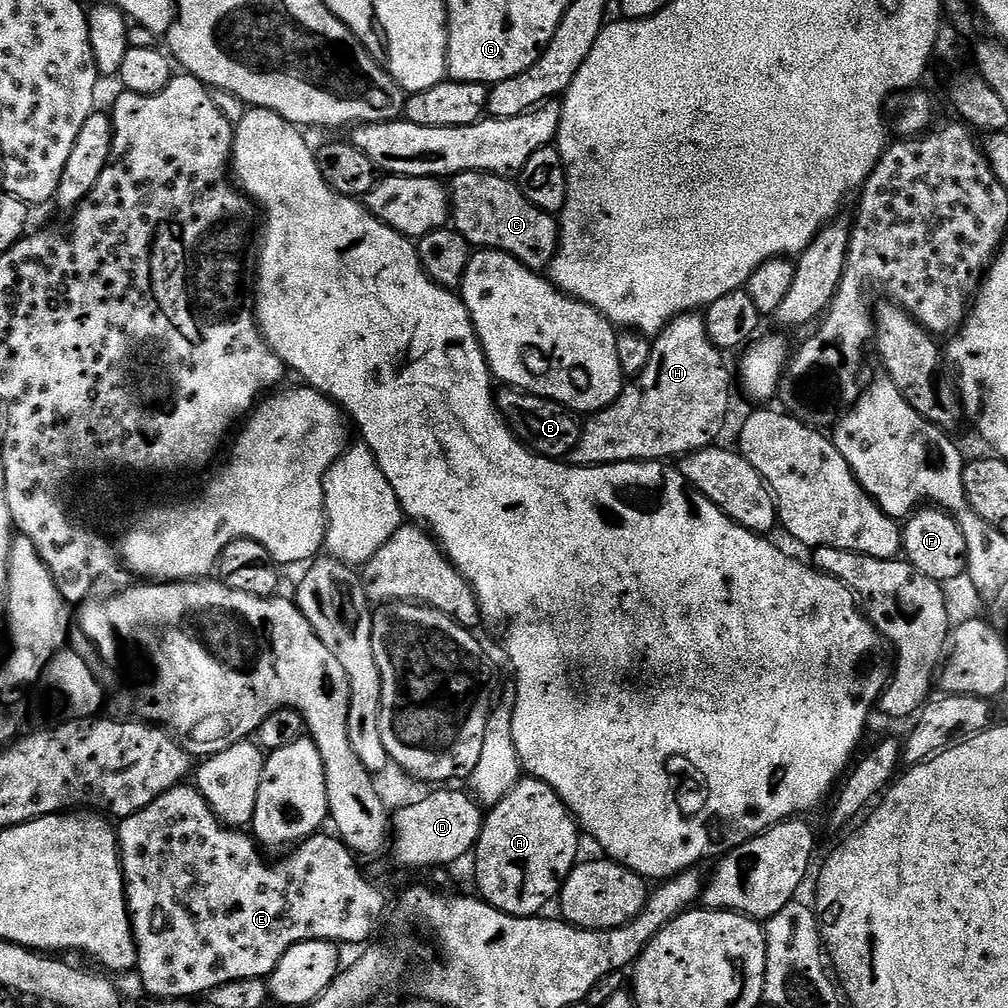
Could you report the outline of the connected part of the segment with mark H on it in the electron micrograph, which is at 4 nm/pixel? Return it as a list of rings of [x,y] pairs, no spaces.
[[[685,314],[676,316],[665,326],[660,333],[651,341],[652,349],[650,350],[650,362],[646,362],[646,370],[635,378],[629,379],[620,397],[617,398],[609,408],[603,408],[600,412],[593,412],[583,421],[580,430],[580,445],[570,454],[571,463],[577,466],[595,466],[598,464],[627,464],[629,462],[672,462],[677,458],[688,456],[692,452],[697,452],[703,448],[711,448],[717,443],[720,431],[724,428],[724,423],[728,420],[728,407],[732,404],[732,384],[734,388],[734,376],[728,373],[728,364],[725,353],[710,342],[706,334],[704,317],[700,314]]]

